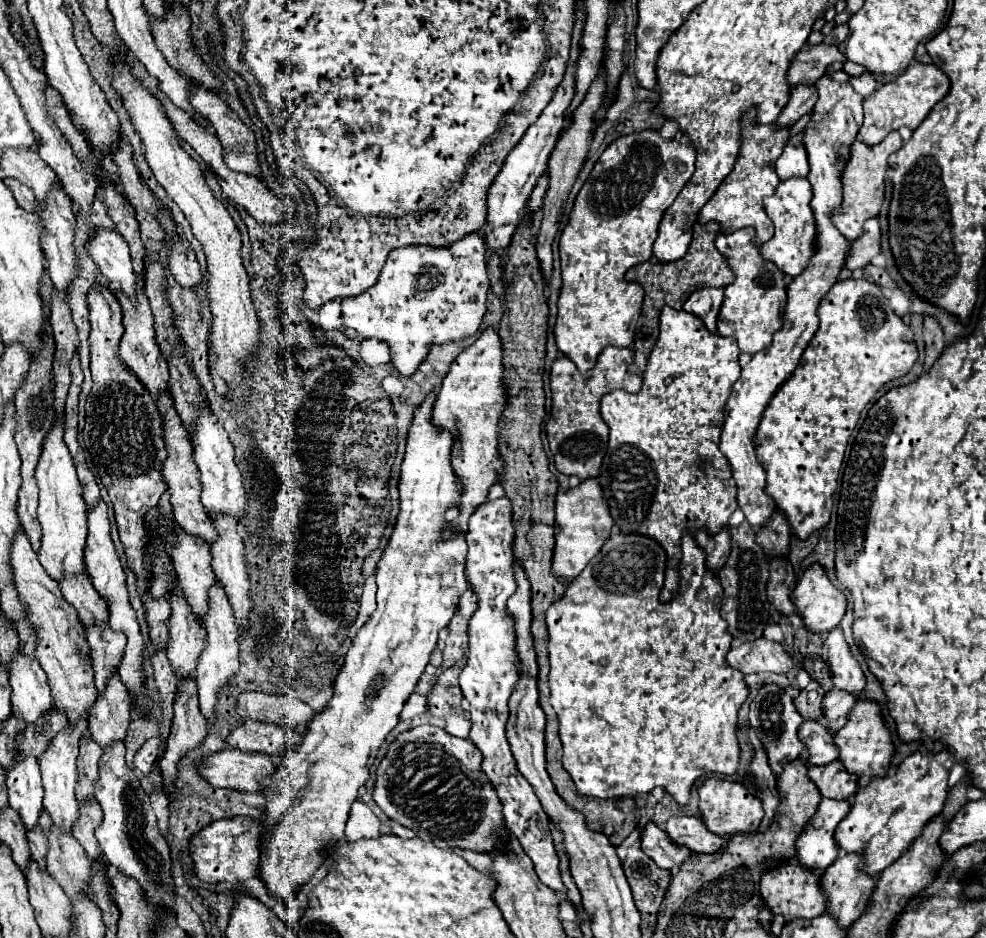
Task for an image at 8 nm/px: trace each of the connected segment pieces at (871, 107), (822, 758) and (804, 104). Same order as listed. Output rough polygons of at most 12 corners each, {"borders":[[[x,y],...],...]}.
{"borders":[[[915,62],[863,100],[861,140],[915,130],[949,92],[935,64]],[[803,722],[799,738],[811,766],[837,760],[833,736],[821,722]],[[813,86],[791,92],[777,126],[795,124],[817,102]]]}

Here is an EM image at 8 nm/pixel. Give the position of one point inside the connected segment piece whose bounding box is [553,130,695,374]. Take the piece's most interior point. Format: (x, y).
(613, 224)

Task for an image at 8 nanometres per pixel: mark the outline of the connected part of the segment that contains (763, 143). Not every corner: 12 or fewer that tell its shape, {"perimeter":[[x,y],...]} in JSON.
{"perimeter":[[743,112],[735,168],[699,210],[721,234],[773,236],[763,198],[779,184],[773,164],[789,130]]}

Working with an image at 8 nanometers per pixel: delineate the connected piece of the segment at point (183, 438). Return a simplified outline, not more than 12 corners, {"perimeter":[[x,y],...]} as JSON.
{"perimeter":[[159,392],[167,458],[161,476],[177,524],[217,538],[201,508],[191,442],[173,398]]}

